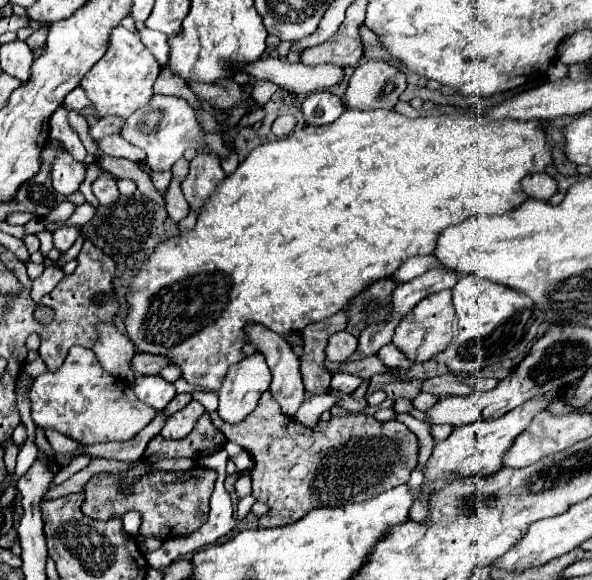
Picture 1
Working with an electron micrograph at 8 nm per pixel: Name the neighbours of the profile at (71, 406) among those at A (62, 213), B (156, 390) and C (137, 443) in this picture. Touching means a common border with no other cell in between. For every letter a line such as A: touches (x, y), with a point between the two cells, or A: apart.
A: apart
B: touches (141, 400)
C: touches (122, 440)

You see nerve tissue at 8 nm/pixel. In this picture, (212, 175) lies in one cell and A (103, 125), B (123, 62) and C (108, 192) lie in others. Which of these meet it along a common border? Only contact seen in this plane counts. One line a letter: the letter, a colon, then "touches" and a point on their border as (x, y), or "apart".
A: apart
B: apart
C: apart

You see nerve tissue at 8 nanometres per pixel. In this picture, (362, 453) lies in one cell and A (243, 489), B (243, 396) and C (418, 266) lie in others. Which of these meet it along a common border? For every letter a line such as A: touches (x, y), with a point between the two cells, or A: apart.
A: touches (251, 482)
B: touches (246, 417)
C: apart

